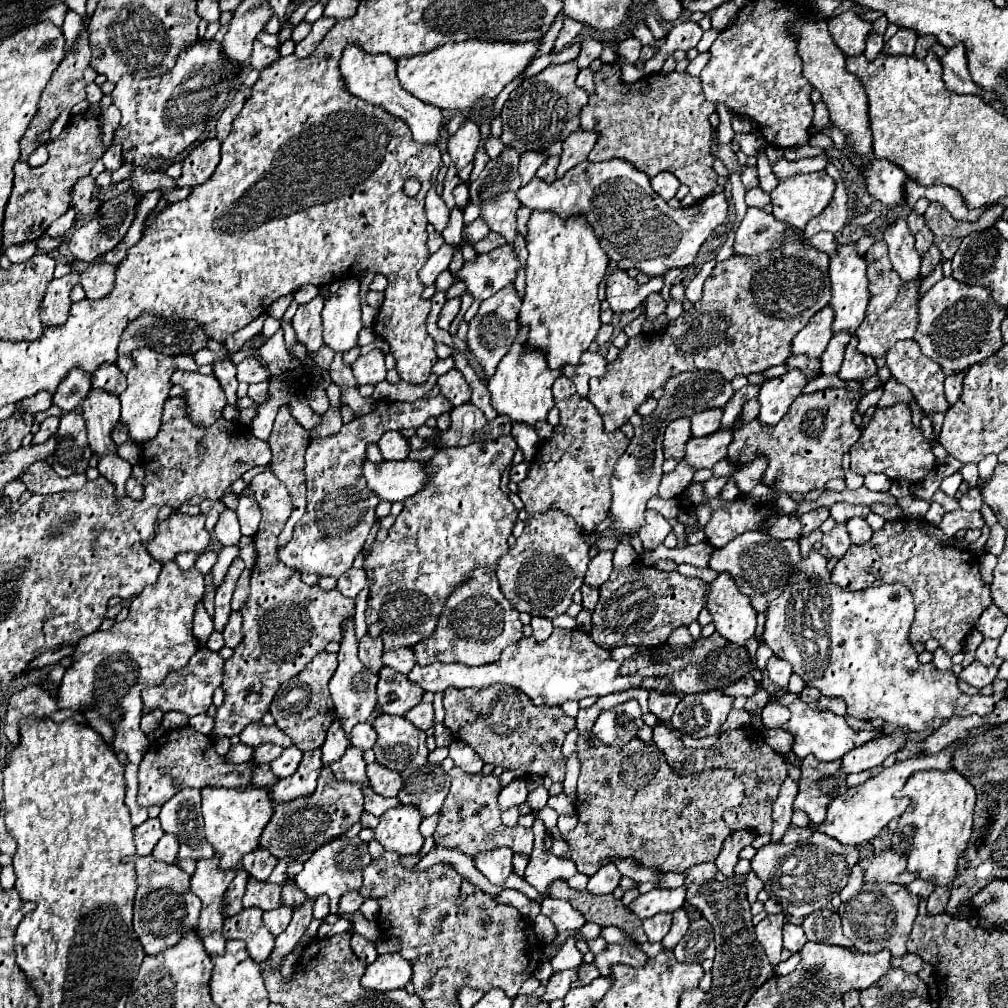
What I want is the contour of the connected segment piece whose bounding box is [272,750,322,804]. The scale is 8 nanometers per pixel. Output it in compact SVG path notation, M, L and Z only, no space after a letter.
M320 750L304 752L304 758L302 758L296 774L280 780L272 788L272 802L280 804L280 802L296 800L300 796L306 798L308 794L312 794L312 790L316 790L316 780L320 776L320 770L322 770Z

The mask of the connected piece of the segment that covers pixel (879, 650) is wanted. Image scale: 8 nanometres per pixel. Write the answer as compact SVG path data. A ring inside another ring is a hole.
M816 550L808 558L802 558L794 578L784 592L770 602L766 610L764 640L772 652L790 662L794 672L806 682L806 686L818 688L824 696L838 696L846 702L848 716L858 720L882 718L888 724L896 724L908 730L932 730L950 716L986 716L994 710L992 696L968 696L960 692L956 674L952 670L938 670L932 662L920 664L912 644L908 642L908 628L914 620L912 594L902 584L882 584L878 588L866 588L862 592L842 590L830 584L830 572L826 570L826 558Z

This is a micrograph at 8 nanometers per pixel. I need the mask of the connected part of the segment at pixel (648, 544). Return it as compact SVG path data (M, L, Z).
M646 510L646 524L638 530L644 550L658 548L670 530L672 530L672 526L664 520L664 516L656 514L654 510Z

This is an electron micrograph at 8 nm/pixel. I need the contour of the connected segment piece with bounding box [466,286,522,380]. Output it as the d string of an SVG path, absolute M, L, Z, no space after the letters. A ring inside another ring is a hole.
M506 286L504 290L498 290L492 298L486 298L480 308L478 308L478 316L474 320L470 320L468 324L468 352L472 354L472 358L478 360L480 368L484 370L484 380L490 380L498 362L502 360L502 356L510 350L512 342L516 340L518 334L518 310L522 306L522 298L518 296L514 286Z

